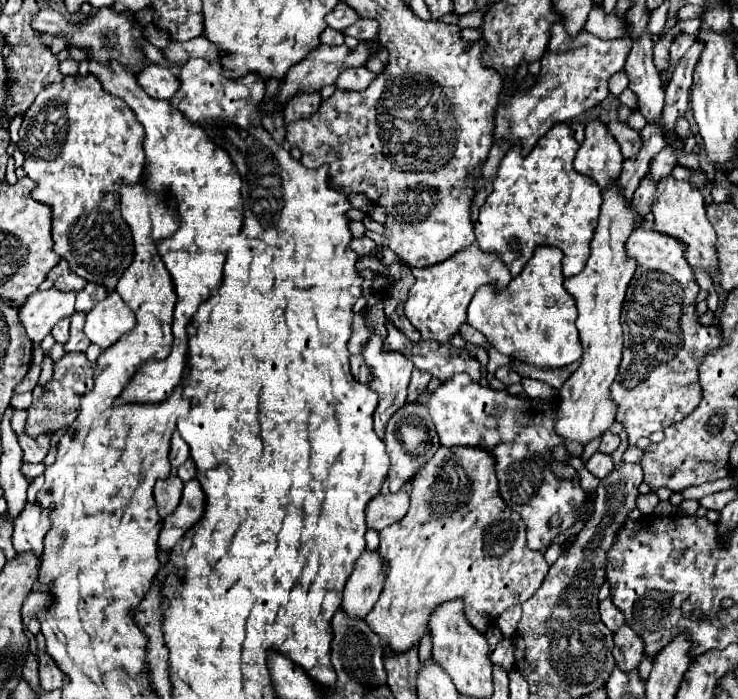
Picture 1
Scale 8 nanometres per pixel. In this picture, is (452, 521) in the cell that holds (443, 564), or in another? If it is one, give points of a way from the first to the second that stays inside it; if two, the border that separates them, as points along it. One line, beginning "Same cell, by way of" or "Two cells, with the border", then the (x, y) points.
Same cell, by way of (437, 556)

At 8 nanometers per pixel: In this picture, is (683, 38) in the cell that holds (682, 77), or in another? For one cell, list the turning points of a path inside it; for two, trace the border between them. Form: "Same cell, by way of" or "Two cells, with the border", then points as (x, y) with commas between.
Two cells, with the border (668, 79), (671, 78), (676, 65), (684, 56), (684, 53), (698, 41)

